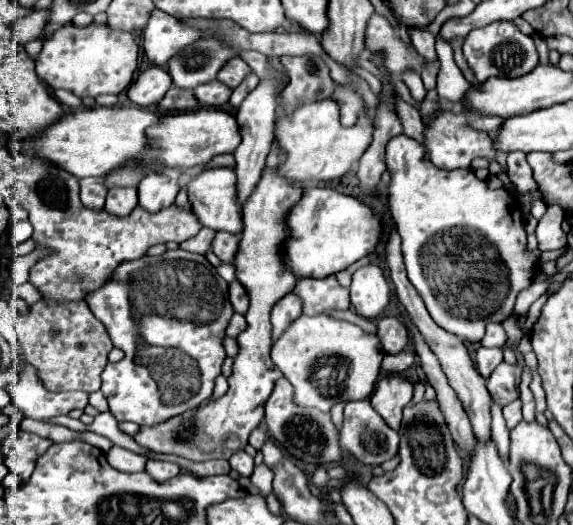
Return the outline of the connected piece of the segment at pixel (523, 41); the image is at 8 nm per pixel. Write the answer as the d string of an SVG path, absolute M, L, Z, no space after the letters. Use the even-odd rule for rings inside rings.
M492 22L484 28L472 30L464 38L464 56L472 70L476 72L478 82L486 82L490 76L500 78L518 78L528 72L532 72L538 66L538 52L534 46L534 40L530 36L524 36L514 22Z

